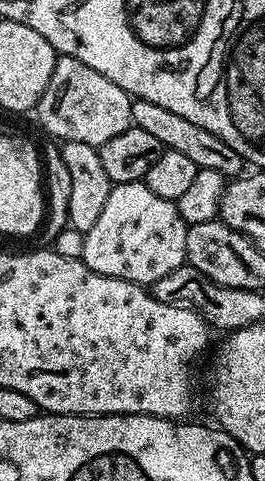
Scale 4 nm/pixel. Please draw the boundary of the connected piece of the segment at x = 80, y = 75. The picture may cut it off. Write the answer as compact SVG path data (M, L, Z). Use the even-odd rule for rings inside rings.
M57 55L54 74L50 74L50 82L42 94L42 98L36 104L35 115L40 115L40 124L52 136L57 136L57 141L67 142L86 142L93 146L99 146L110 142L114 134L122 134L122 130L133 127L132 123L132 101L133 97L129 96L122 86L110 82L98 70L90 70L86 62L78 62L78 58Z

